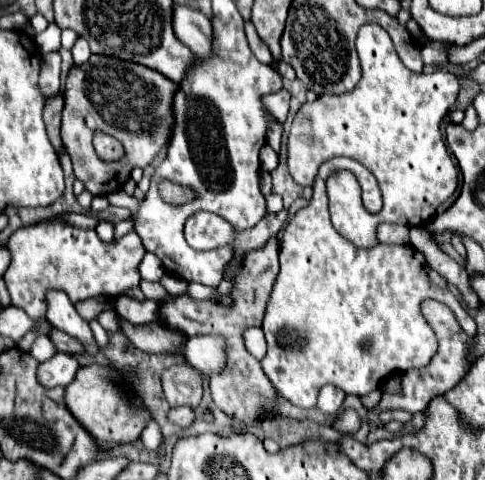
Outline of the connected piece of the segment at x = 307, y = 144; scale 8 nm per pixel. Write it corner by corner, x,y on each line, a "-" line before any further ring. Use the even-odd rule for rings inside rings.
363,25
357,35
357,53
361,59
361,81
353,91
345,95
319,95
315,103
303,105
297,113
291,133
289,133
289,173
295,183
313,187
319,167
333,157
349,157
365,165
379,181
383,193
383,209
381,213
369,213
361,201
361,187
353,173
333,173
329,177
329,211
333,227
344,238
359,248
371,248
379,243
376,227
380,223
399,223
407,227
421,227
435,217
437,207
447,201
457,189
457,167
447,153
447,147
441,137
441,121
445,113
457,99
459,81
455,75
445,71
435,71
431,75
425,73
409,73
401,59
395,53
391,37
379,25

